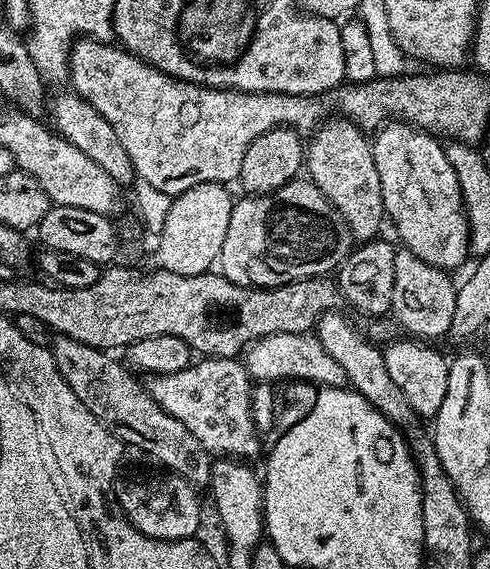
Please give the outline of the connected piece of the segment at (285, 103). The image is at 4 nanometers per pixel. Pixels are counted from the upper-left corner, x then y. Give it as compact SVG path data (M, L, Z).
M80 36L72 44L67 58L67 73L69 78L71 77L70 88L78 97L88 101L103 116L105 123L109 123L109 127L113 127L114 133L117 134L117 139L121 139L121 144L125 146L125 152L129 154L129 159L135 168L136 178L149 183L155 188L156 194L159 195L178 195L201 183L234 182L241 171L241 159L245 159L245 151L249 151L249 143L253 143L253 139L265 135L265 131L270 129L284 127L293 129L300 135L307 135L318 129L325 117L325 112L323 113L324 98L322 96L289 95L288 93L246 93L240 89L208 89L206 85L194 85L188 81L178 81L176 77L170 77L169 74L162 73L159 69L154 69L146 61L142 61L140 57L134 57L133 54L128 53L126 49L118 44L94 41L91 37Z

